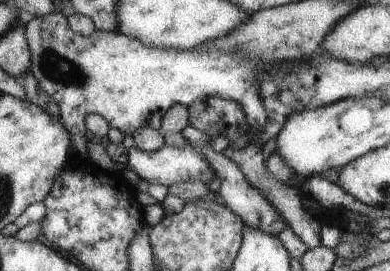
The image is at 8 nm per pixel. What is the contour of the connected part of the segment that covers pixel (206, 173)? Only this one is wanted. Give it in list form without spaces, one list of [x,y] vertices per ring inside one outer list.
[[[191,144],[175,148],[170,146],[162,146],[158,151],[145,152],[136,147],[128,149],[126,168],[132,169],[142,182],[150,182],[153,184],[164,184],[168,188],[171,185],[198,180],[206,182],[213,177],[214,171],[208,160],[195,149]]]

